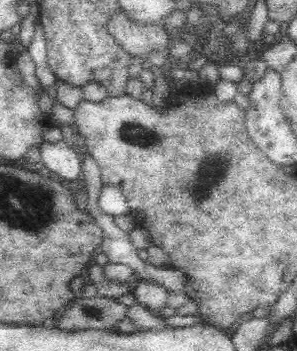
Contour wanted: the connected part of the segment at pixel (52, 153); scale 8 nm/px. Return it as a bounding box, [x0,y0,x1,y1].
[39,138,81,180]

